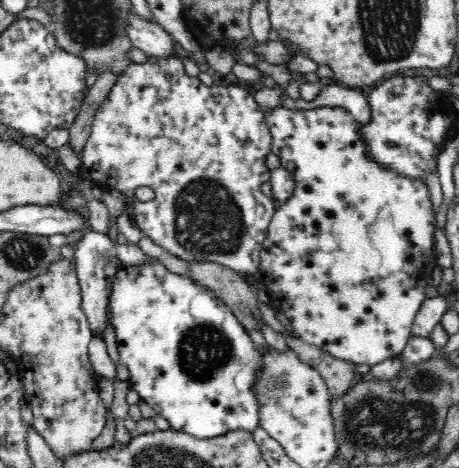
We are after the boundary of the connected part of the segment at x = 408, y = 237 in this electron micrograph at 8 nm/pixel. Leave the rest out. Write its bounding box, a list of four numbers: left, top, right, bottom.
[257,106,436,366]

